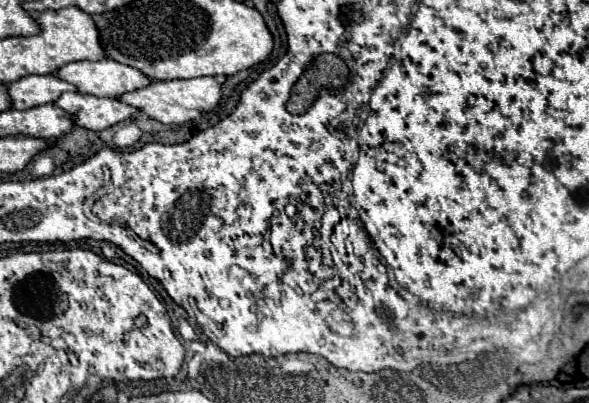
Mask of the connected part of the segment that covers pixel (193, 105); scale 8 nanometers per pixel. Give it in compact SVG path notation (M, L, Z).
M196 77L196 79L176 79L176 81L152 81L148 87L120 95L118 101L140 109L150 119L156 119L160 123L182 125L186 121L200 117L202 113L216 109L220 97L222 97L220 81L216 77Z

